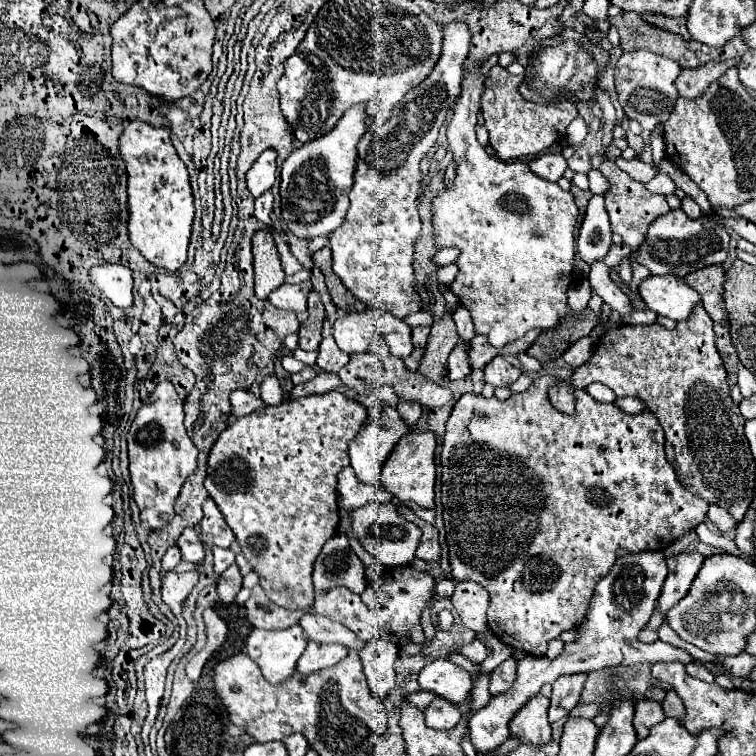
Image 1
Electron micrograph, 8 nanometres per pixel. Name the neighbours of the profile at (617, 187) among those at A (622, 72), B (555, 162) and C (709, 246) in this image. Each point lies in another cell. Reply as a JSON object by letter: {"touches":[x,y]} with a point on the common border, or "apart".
{"A":"apart","B":"apart","C":{"touches":[648,230]}}

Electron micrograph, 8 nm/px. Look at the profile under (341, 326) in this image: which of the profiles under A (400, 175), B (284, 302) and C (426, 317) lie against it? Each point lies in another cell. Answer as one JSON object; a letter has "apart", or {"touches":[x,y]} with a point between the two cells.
{"A":{"touches":[386,311]},"B":"apart","C":{"touches":[406,323]}}

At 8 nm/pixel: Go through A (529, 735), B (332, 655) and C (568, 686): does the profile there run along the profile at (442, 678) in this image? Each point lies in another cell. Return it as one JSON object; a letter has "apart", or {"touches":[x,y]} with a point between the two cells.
{"A":"apart","B":"apart","C":"apart"}

